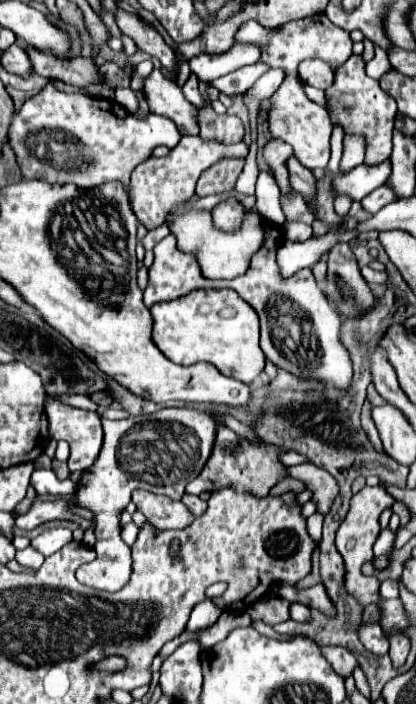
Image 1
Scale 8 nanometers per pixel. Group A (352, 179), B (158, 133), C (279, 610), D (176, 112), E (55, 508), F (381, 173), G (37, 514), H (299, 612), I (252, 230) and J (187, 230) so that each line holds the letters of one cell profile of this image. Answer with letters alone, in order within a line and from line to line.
A F
B
C
D
E G
H
I J

